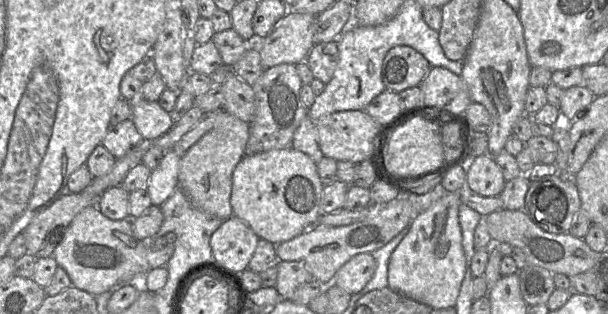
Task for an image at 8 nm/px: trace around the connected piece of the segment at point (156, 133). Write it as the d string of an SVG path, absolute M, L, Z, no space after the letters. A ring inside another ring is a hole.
M137 97L131 101L131 119L144 139L156 139L174 125L174 116L166 112L157 101Z

